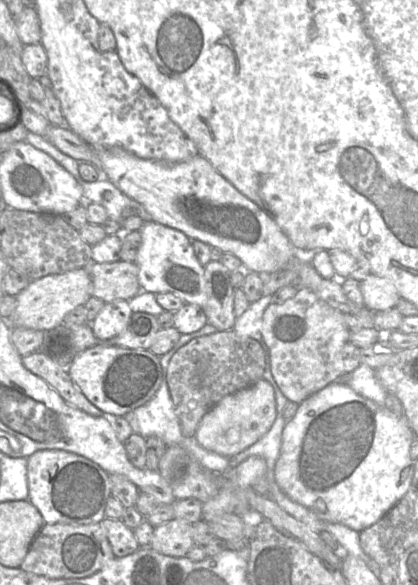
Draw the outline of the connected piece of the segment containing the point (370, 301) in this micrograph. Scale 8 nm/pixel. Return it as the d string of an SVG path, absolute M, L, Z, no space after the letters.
M375 274L361 281L365 307L373 312L396 307L401 295L392 282Z

